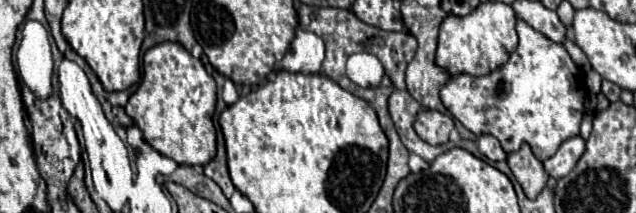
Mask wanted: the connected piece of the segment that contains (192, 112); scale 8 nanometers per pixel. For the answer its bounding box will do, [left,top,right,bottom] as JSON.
[125,43,215,165]

